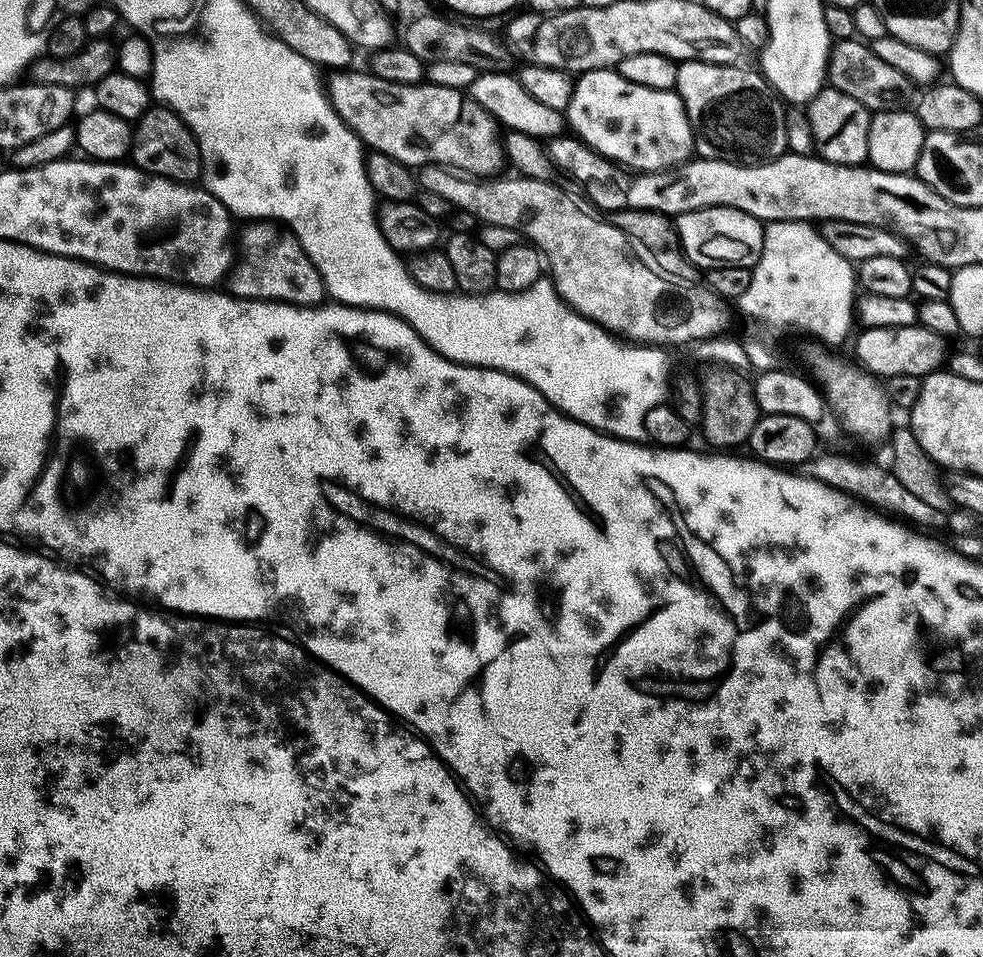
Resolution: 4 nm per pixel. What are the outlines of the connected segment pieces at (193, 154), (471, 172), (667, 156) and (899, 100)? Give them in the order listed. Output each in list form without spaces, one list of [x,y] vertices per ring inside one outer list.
[[[152,106],[135,121],[132,133],[130,160],[135,167],[152,176],[165,176],[168,180],[196,182],[201,179],[200,147],[196,135],[188,129],[183,118],[167,106]]]
[[[367,70],[352,71],[333,71],[329,75],[332,77],[329,80],[327,77],[326,80],[326,93],[332,101],[332,109],[344,119],[346,126],[351,128],[352,133],[359,136],[371,151],[381,152],[409,166],[439,164],[459,170],[472,178],[495,177],[499,173],[496,171],[505,166],[506,153],[501,129],[489,112],[482,110],[482,106],[472,101],[471,95],[458,88],[447,88],[427,82],[395,84],[386,82]]]
[[[612,68],[579,73],[572,85],[566,124],[596,155],[617,166],[636,168],[632,170],[640,174],[675,168],[693,155],[694,129],[679,94],[638,86],[638,82],[622,78],[620,71]]]
[[[840,38],[833,43],[828,54],[827,83],[842,94],[850,94],[850,98],[862,102],[869,110],[904,110],[914,100],[913,82],[906,74],[878,58],[872,47],[860,38]]]

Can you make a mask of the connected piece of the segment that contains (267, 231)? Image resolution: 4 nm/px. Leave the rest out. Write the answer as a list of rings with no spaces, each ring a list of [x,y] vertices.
[[[257,220],[245,223],[240,232],[240,265],[227,273],[227,291],[241,300],[274,300],[301,308],[313,307],[325,299],[324,283],[306,250],[287,227]]]

